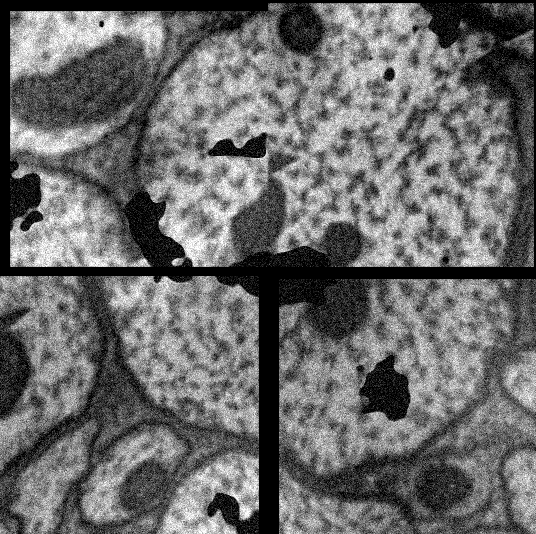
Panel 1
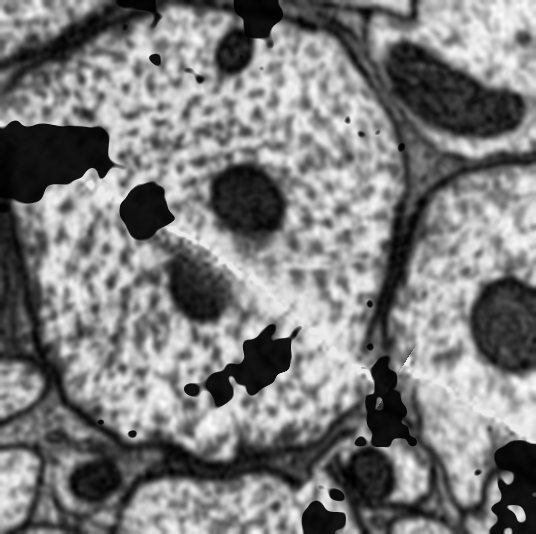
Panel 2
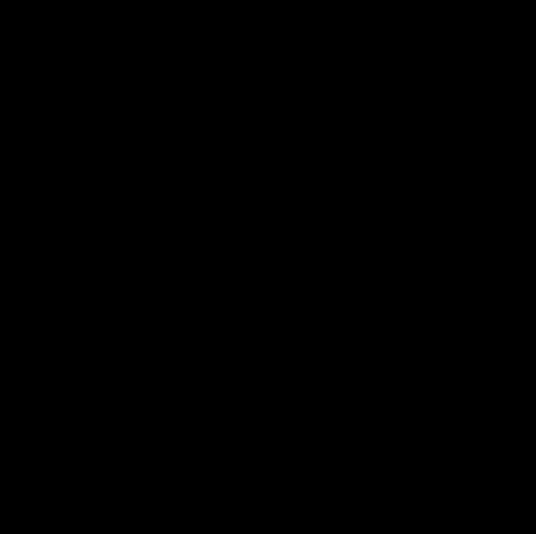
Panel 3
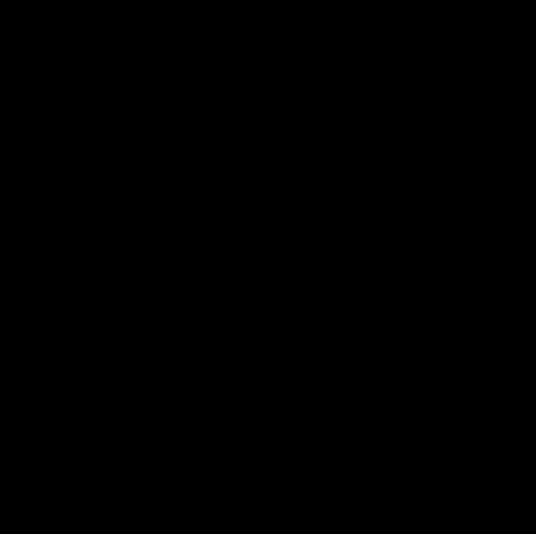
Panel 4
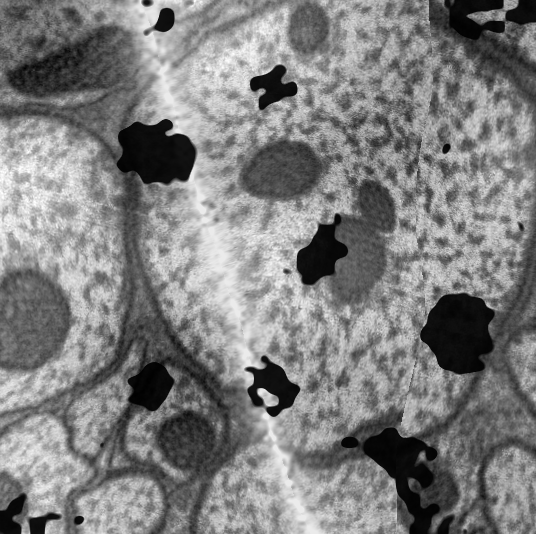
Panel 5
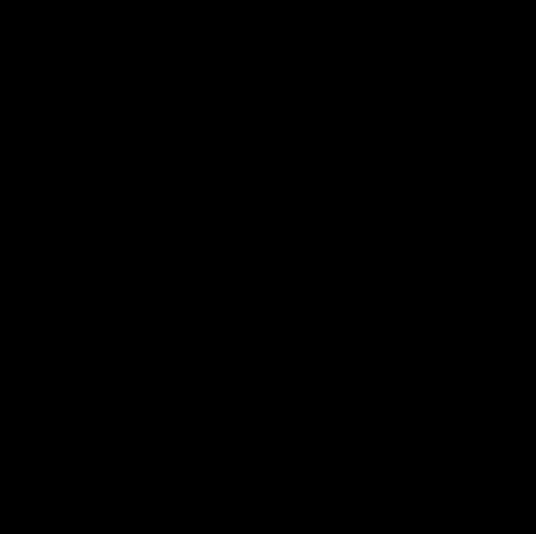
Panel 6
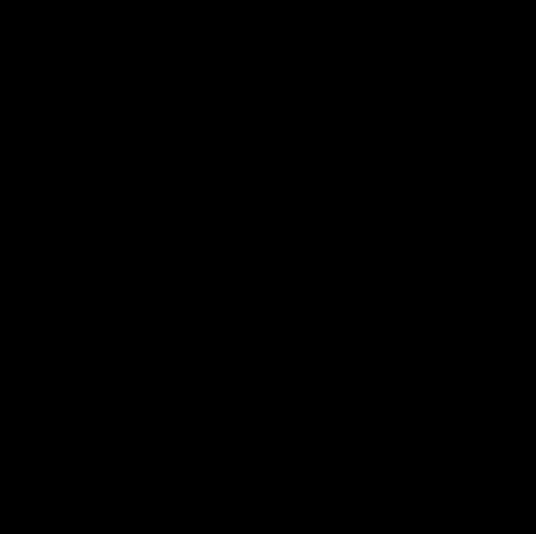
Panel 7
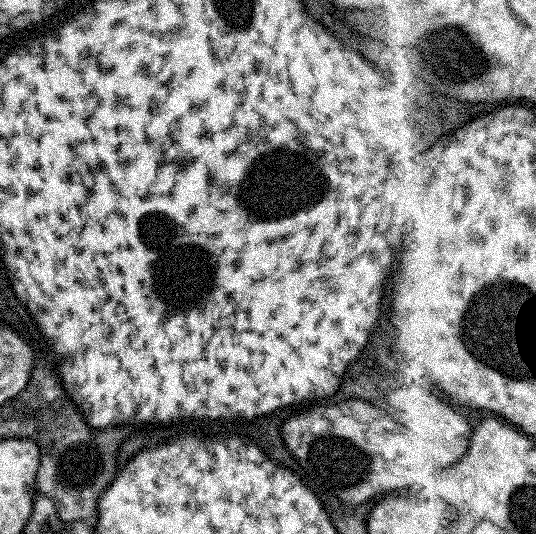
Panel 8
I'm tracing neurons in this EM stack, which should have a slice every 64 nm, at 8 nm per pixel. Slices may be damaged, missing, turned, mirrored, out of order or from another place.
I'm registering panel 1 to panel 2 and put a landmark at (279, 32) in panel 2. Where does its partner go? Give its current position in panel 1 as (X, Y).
(264, 26)

